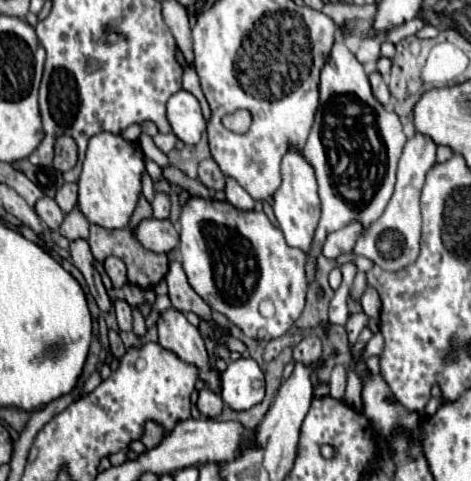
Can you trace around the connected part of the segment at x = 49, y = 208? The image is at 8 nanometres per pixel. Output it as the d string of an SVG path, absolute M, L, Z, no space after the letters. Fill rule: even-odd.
M48 196L40 198L40 200L36 202L34 210L36 210L38 218L40 218L50 230L58 230L58 228L60 228L60 222L64 220L64 212L56 206L56 202L54 202L52 198L48 198Z

